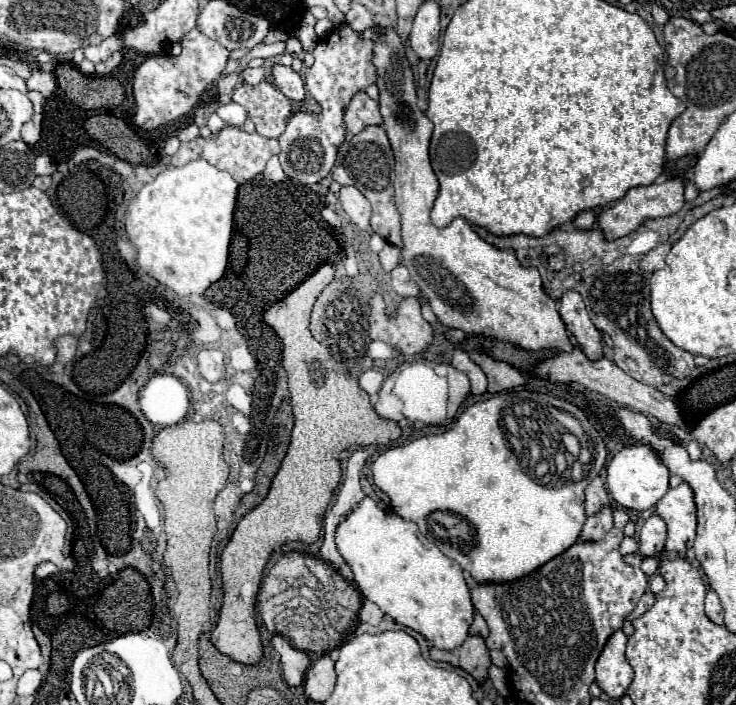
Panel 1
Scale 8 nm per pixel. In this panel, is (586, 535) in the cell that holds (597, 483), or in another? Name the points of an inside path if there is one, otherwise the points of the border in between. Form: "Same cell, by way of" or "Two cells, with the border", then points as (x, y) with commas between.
Two cells, with the border (586, 516), (596, 515), (597, 513), (599, 513), (599, 511), (603, 510), (603, 507), (613, 506)

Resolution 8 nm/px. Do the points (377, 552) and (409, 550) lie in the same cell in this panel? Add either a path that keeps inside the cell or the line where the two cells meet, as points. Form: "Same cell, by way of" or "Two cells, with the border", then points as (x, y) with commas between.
Same cell, by way of (393, 551)

